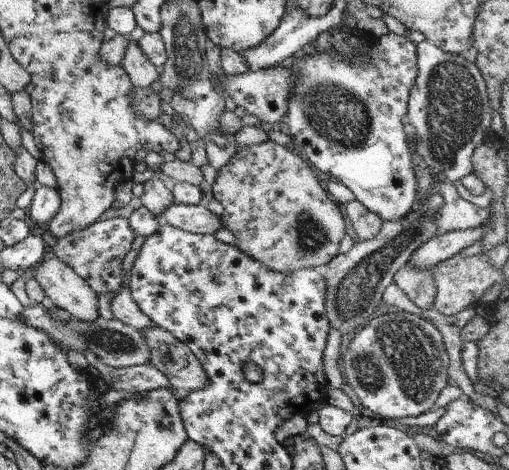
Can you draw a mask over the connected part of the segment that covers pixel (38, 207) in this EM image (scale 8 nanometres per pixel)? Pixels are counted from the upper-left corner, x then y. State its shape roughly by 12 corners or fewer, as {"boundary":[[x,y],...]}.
{"boundary":[[37,184],[26,209],[32,229],[45,229],[57,213],[55,188]]}

